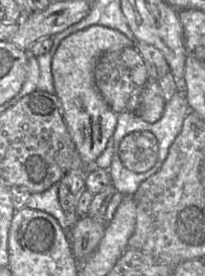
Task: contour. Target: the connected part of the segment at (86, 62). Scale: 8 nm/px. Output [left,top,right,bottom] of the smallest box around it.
[52,25,134,167]

